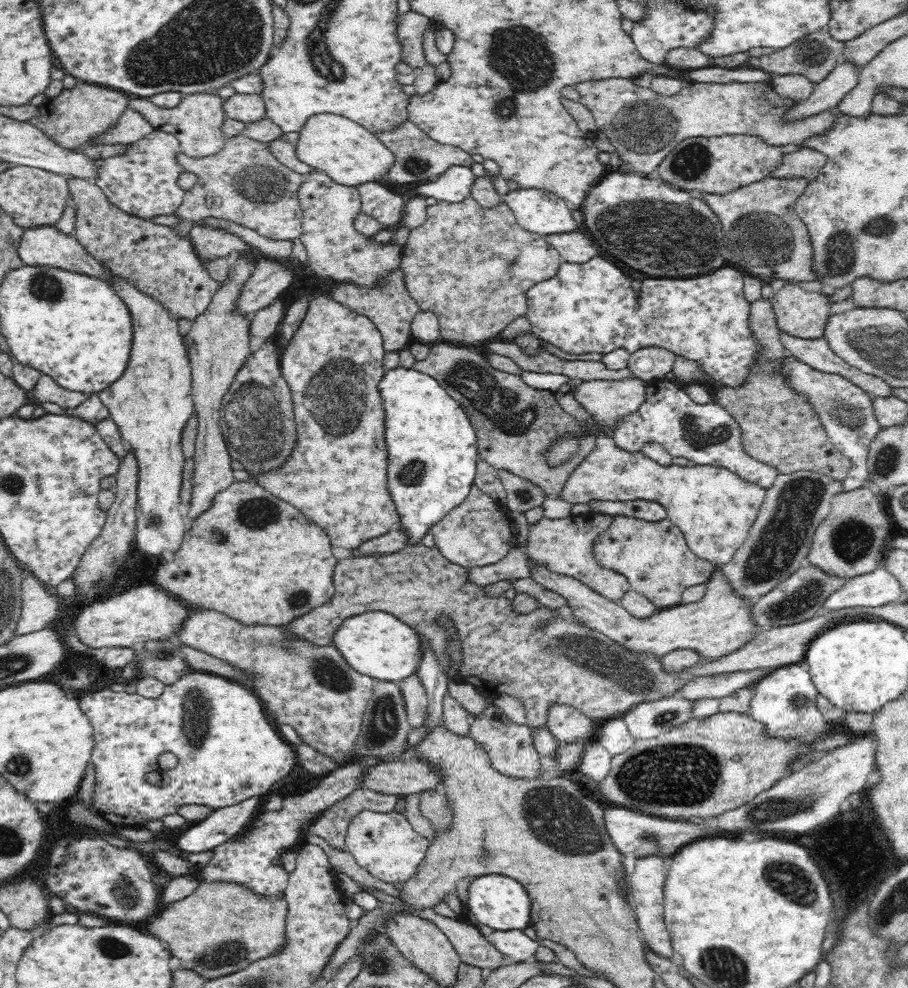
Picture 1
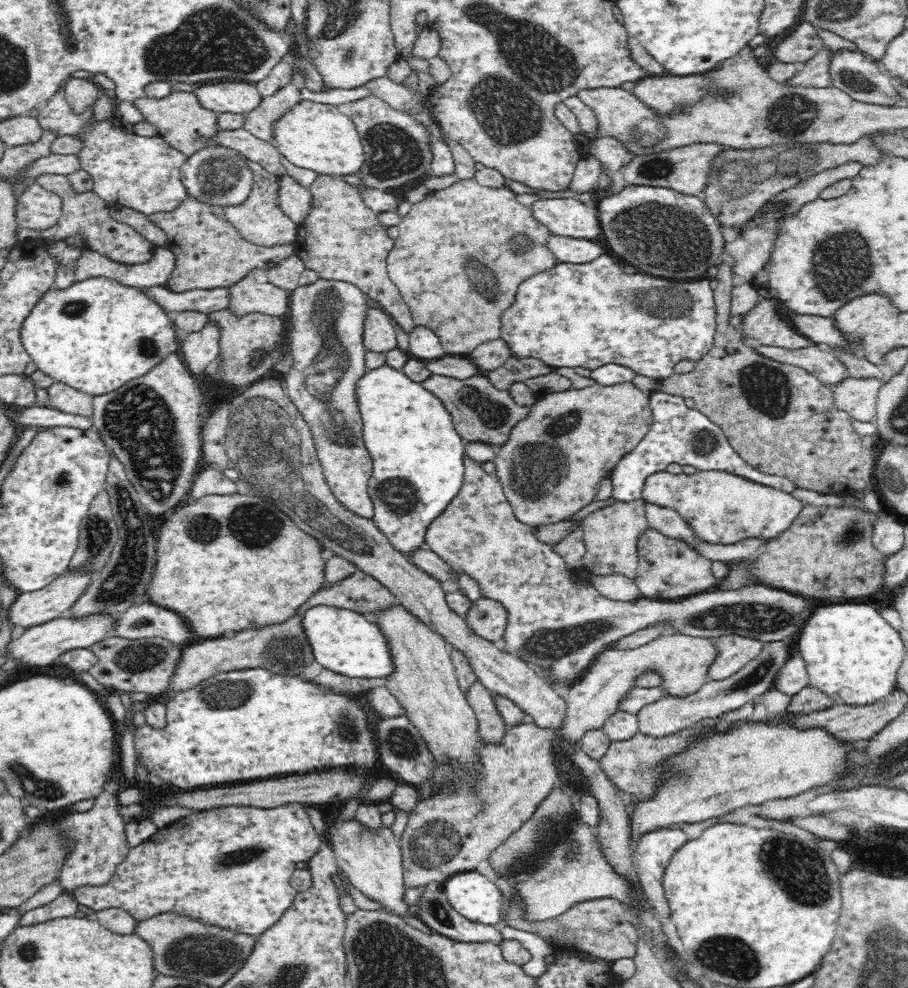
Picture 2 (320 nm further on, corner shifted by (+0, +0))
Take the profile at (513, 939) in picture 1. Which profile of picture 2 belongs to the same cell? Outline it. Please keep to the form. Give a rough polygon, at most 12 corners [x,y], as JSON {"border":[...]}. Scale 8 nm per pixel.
{"border":[[441,885],[414,902],[432,932],[458,942],[502,942],[499,927],[464,918]]}

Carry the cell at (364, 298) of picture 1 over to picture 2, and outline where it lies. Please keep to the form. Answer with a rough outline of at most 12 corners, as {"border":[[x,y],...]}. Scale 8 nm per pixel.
{"border":[[369,307],[362,343],[368,351],[396,349],[395,328],[384,310]]}

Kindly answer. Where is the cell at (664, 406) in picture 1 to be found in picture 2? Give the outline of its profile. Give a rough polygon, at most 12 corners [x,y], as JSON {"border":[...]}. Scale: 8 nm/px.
{"border":[[654,390],[645,437],[610,474],[612,498],[638,500],[669,464],[719,470],[791,493],[731,447],[684,397]]}

